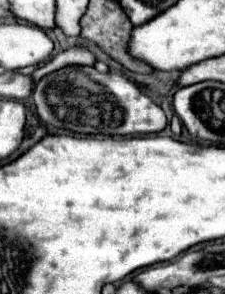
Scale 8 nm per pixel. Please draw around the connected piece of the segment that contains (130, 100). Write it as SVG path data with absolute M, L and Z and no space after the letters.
M70 65L60 71L54 71L50 77L42 77L32 93L36 113L38 117L58 129L74 131L74 133L86 133L86 135L148 135L148 133L160 133L166 127L166 115L160 105L156 105L146 93L140 91L140 87L124 77L122 73L100 73L94 67L86 65Z

